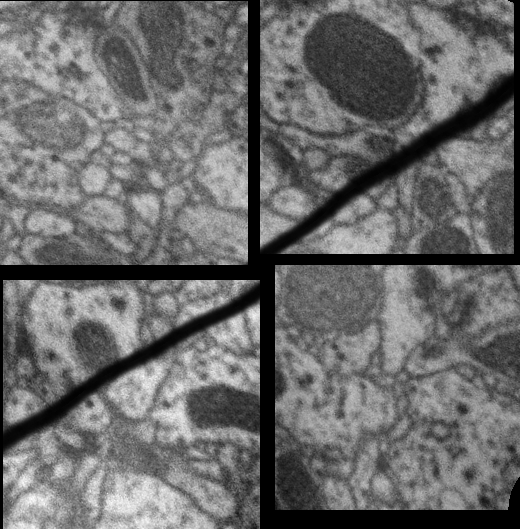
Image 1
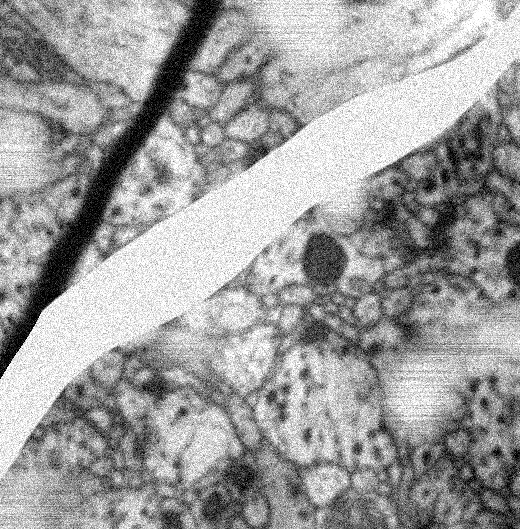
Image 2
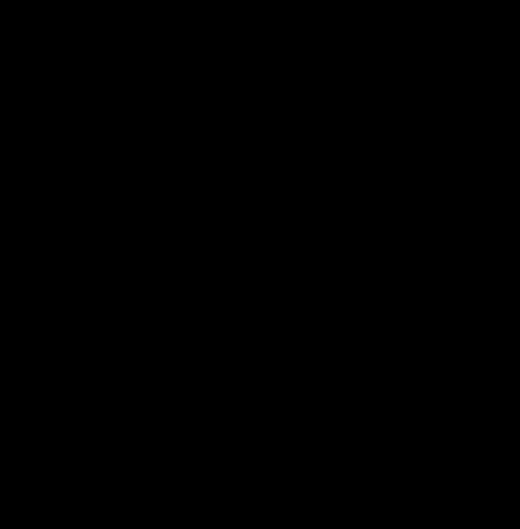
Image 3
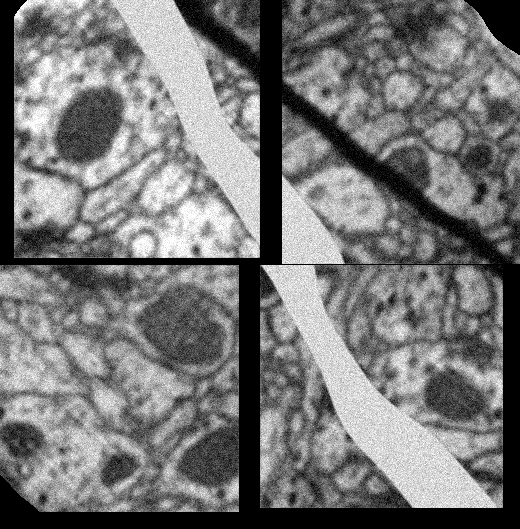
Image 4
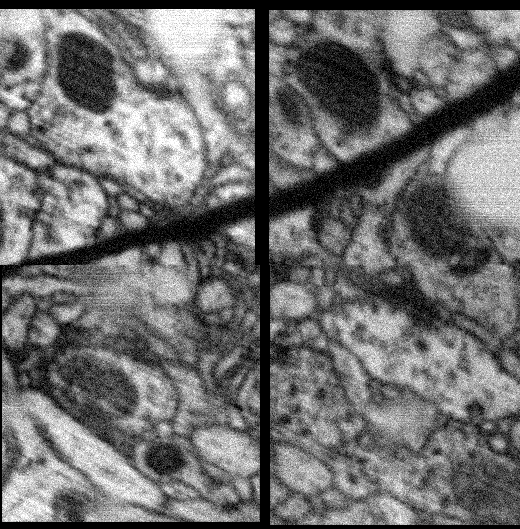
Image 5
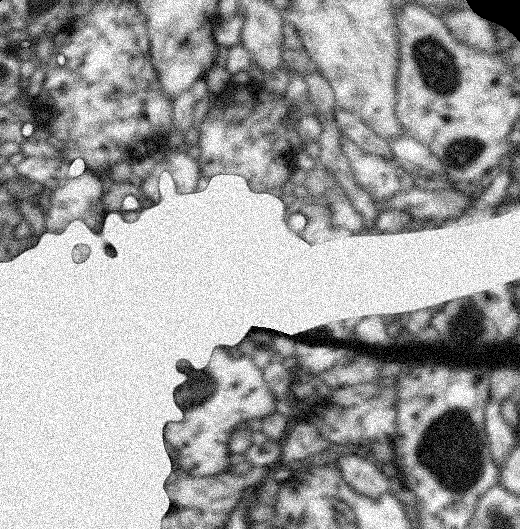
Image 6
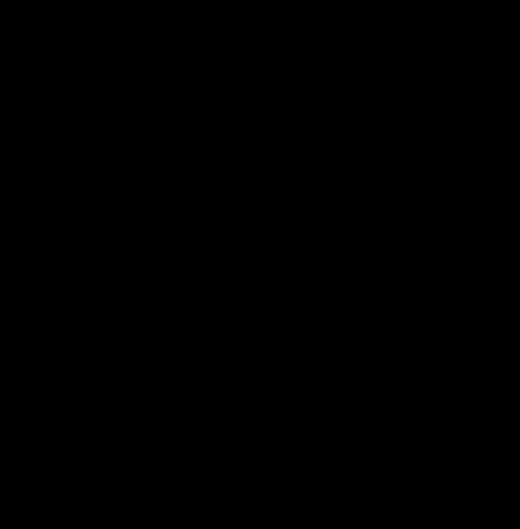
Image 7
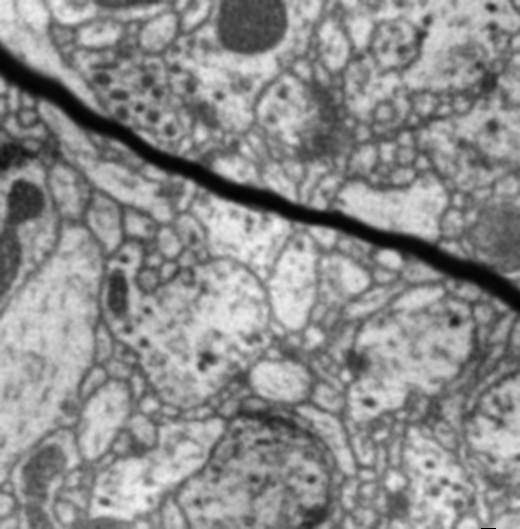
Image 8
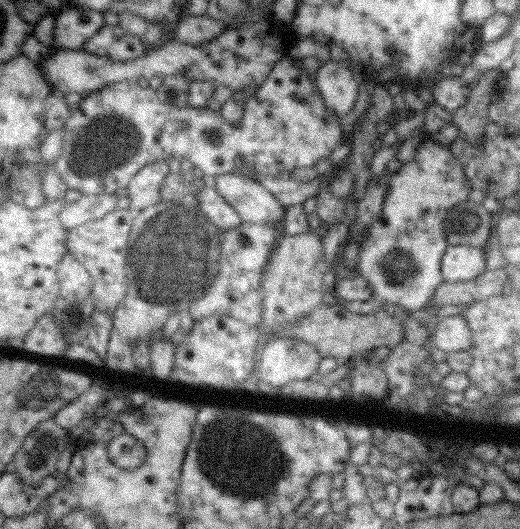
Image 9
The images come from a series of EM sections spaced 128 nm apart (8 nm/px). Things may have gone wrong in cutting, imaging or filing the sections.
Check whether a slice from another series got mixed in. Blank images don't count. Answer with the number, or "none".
5

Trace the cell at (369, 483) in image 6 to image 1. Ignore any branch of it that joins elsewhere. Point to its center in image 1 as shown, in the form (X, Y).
(131, 393)

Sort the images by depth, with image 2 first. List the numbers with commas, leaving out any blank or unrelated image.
2, 8, 6, 4, 9, 1

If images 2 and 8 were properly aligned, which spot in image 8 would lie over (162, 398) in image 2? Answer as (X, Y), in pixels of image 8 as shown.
(373, 366)

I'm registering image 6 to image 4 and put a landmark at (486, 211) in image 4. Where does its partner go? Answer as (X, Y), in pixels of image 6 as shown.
(218, 462)

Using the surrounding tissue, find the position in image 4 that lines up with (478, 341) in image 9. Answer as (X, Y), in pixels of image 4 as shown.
(404, 75)

